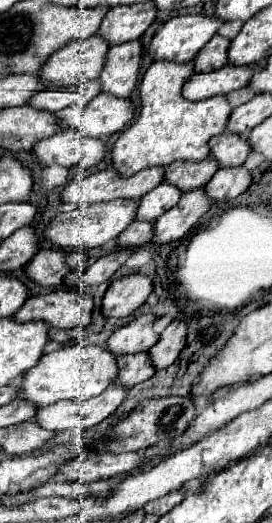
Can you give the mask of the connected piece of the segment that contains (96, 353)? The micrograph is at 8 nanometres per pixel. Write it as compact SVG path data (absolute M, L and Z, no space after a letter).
M100 345L64 347L60 351L42 355L38 365L34 365L22 375L18 399L30 401L36 407L52 405L64 399L90 399L102 393L114 381L114 377L116 377L114 355L106 347Z

